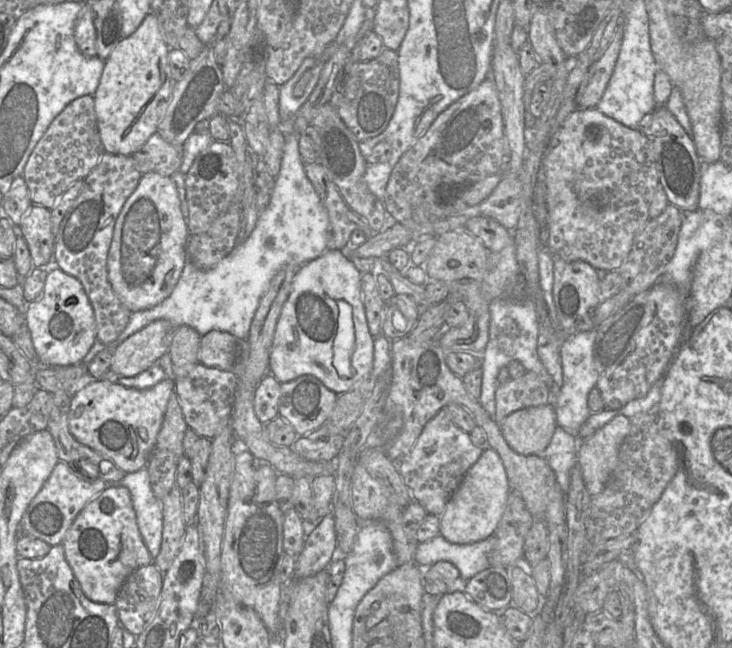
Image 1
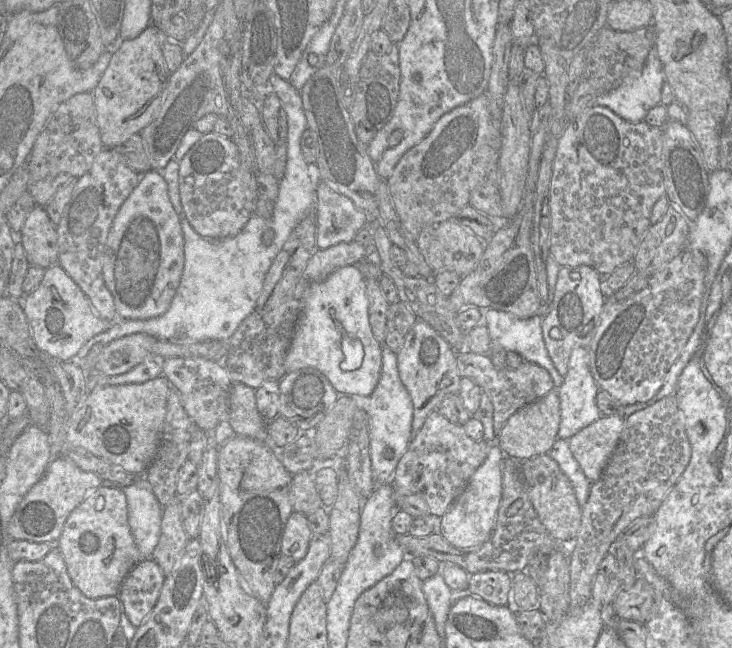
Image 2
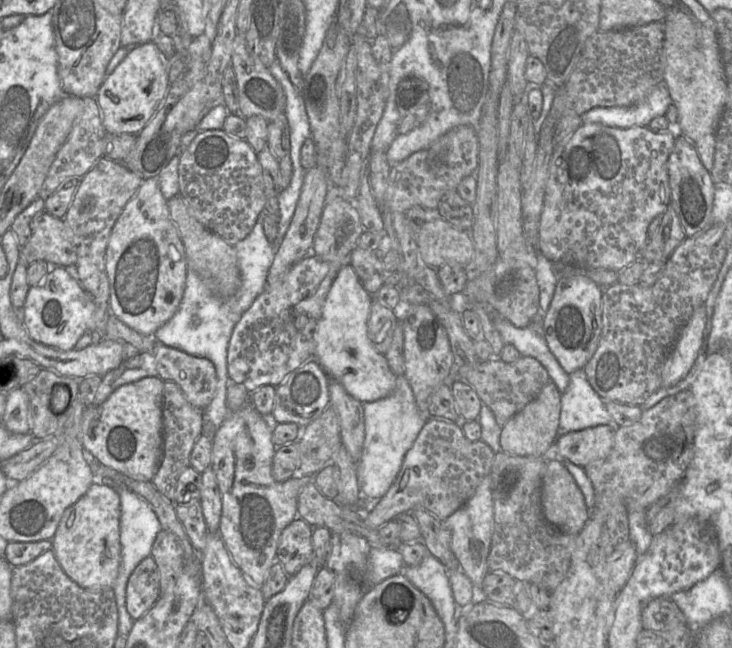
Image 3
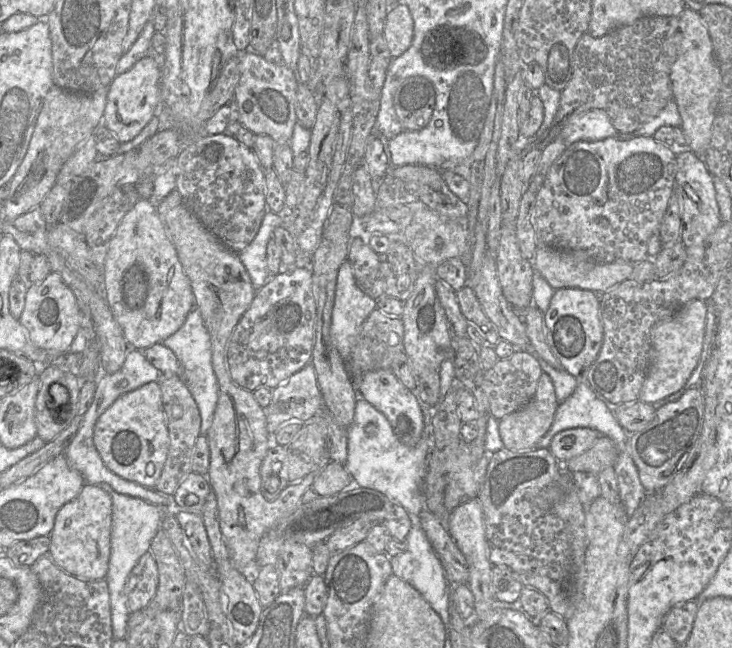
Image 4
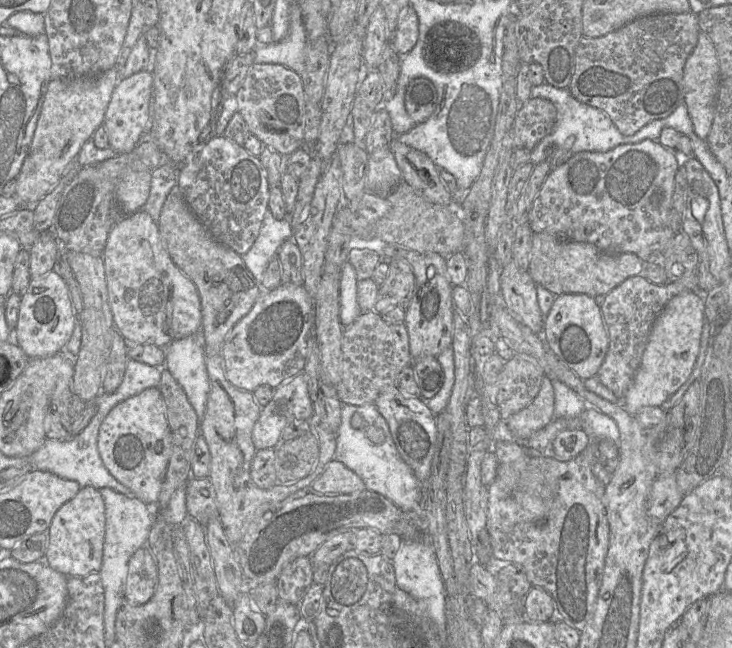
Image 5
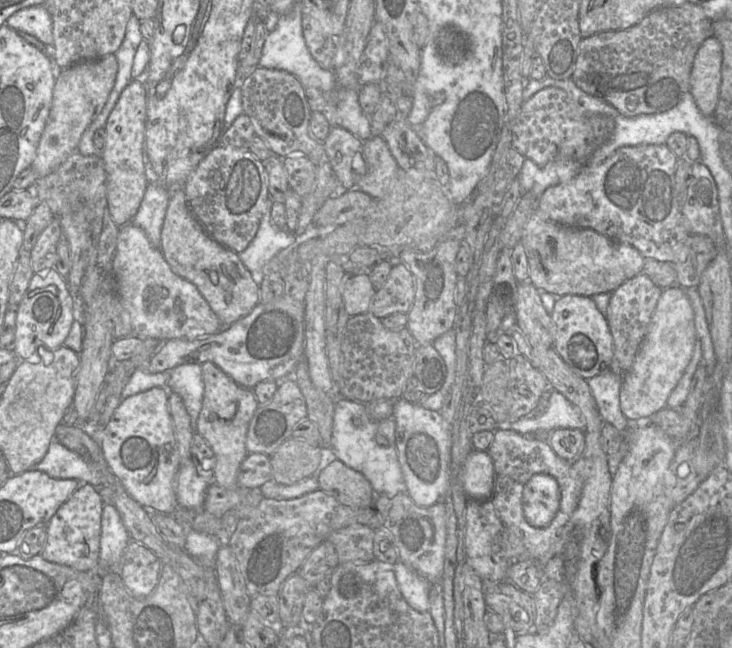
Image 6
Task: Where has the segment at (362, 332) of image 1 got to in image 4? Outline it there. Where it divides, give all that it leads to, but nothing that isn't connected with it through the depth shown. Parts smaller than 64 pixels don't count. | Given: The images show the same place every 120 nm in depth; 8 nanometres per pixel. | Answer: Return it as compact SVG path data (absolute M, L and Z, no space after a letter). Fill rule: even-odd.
M345 260L338 272L330 328L332 342L345 364L363 322L376 308L376 300L358 286L350 262ZM379 369L365 373L358 388L358 396L385 415L402 444L408 447L417 445L424 430L424 416L418 397L415 392L402 384L391 369Z

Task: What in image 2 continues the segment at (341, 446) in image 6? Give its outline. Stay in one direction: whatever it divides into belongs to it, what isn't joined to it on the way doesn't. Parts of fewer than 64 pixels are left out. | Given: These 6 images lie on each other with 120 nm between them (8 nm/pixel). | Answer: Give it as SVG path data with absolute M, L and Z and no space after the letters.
M386 346L382 347L382 367L378 383L365 399L365 412L374 480L376 485L391 484L396 467L411 442L413 403L399 377L397 355Z

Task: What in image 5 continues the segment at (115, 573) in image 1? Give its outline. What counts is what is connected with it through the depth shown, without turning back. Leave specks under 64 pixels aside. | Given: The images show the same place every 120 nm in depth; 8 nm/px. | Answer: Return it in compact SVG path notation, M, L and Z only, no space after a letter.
M93 486L81 487L72 499L56 511L47 530L48 545L43 560L66 577L84 577L99 572L103 561L105 526L102 494Z

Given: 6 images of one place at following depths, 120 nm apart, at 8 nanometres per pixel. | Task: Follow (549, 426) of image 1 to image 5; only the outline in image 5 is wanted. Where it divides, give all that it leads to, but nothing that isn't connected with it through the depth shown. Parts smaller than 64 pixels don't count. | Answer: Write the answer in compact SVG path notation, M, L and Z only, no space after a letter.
M544 376L536 397L525 408L511 415L506 424L516 440L526 440L554 419L554 390Z

